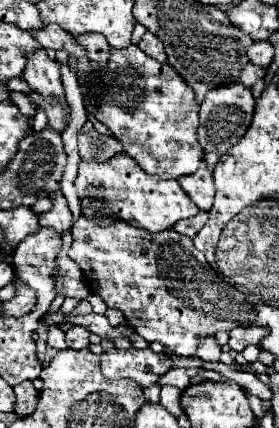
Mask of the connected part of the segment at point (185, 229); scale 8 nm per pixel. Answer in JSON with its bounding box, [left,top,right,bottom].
[172,211,208,237]

